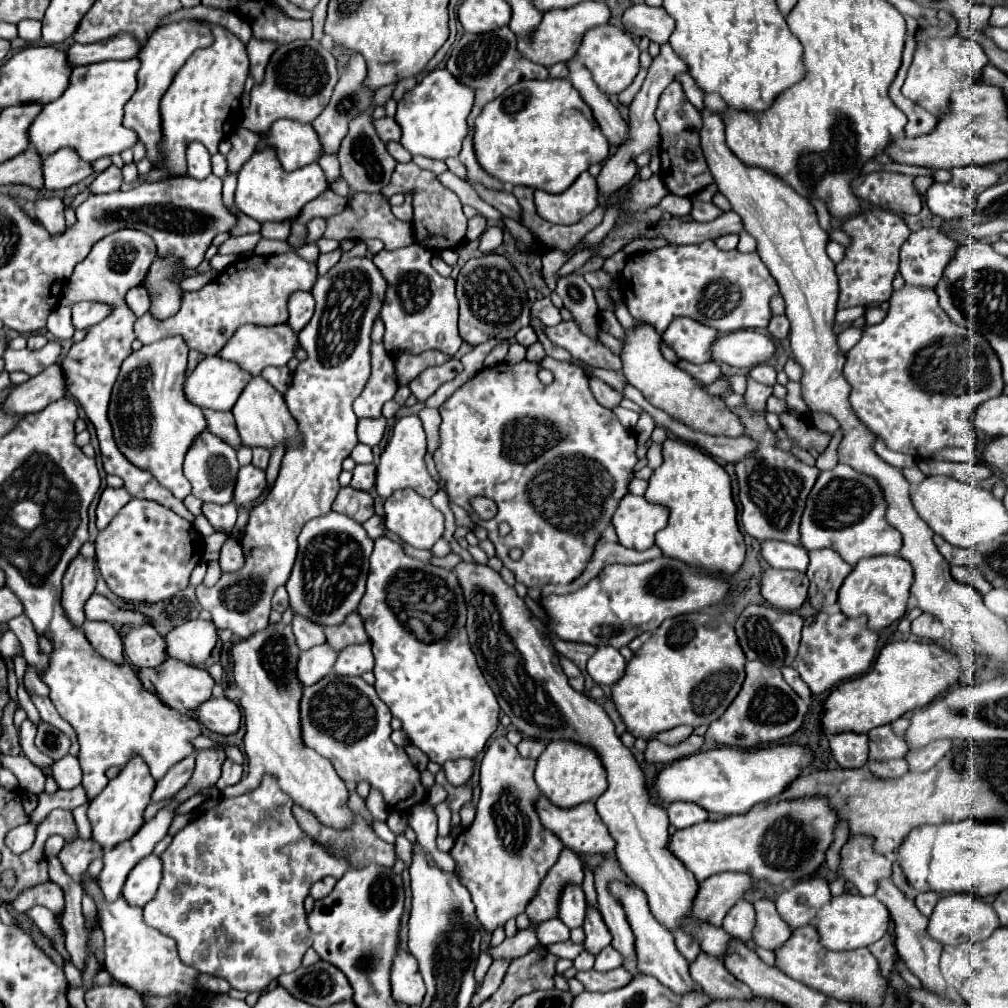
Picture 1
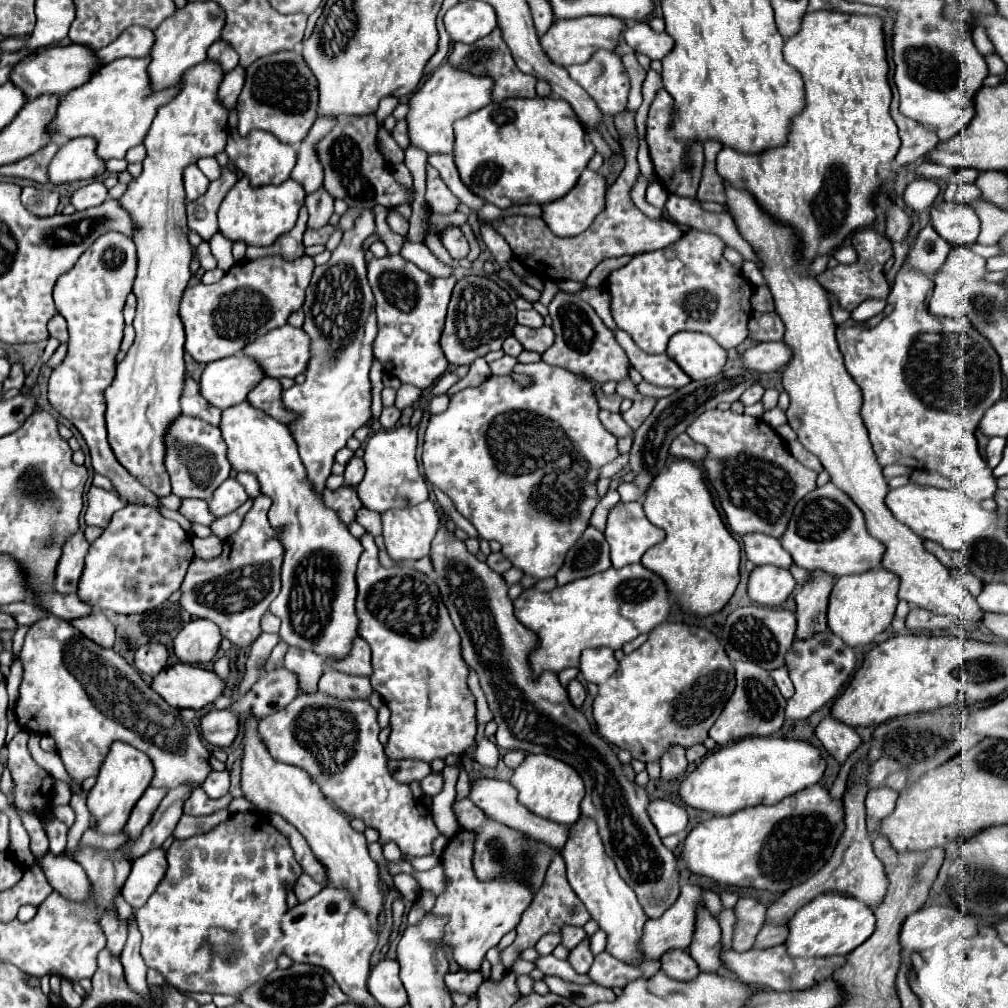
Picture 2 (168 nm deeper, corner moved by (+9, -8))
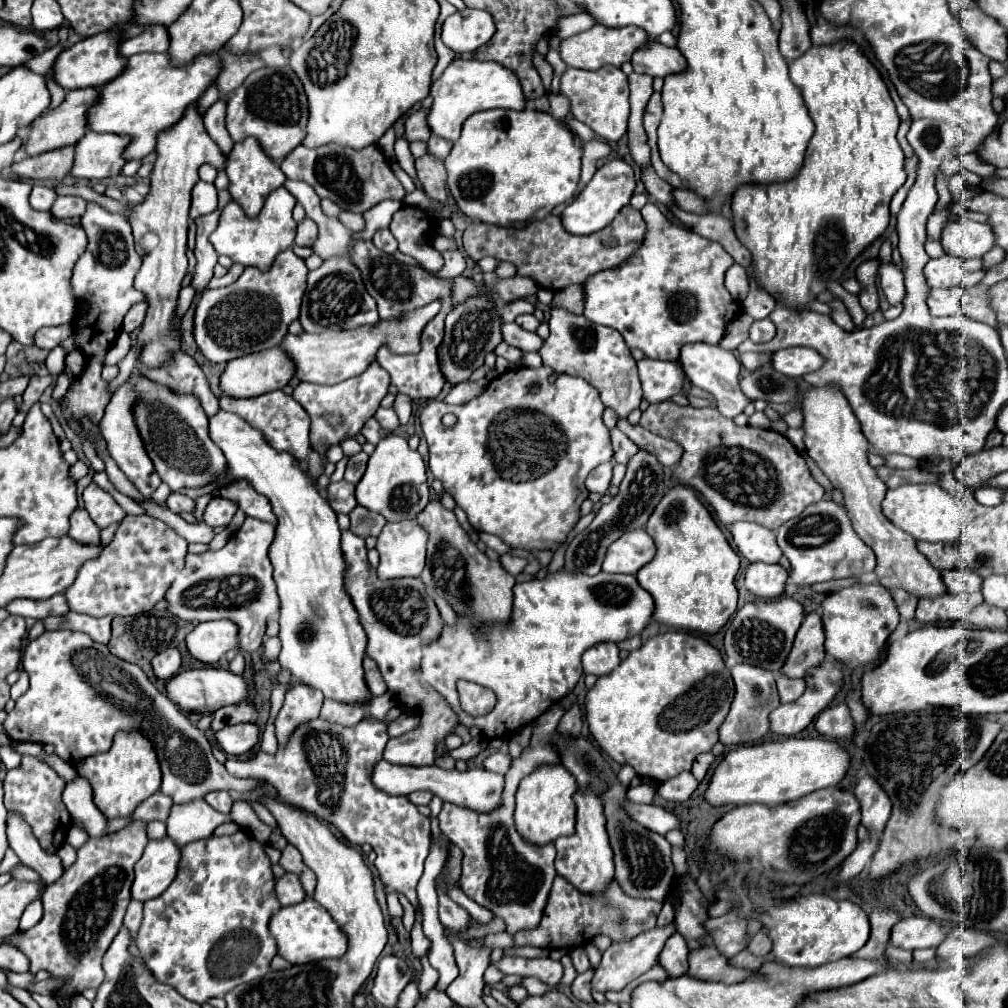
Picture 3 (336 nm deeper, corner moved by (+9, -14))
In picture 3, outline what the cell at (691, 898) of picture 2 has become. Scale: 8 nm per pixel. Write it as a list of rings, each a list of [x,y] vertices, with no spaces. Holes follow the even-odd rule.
[[[667,924],[667,926],[655,926],[647,932],[641,932],[639,936],[635,936],[633,940],[627,940],[627,942],[613,942],[605,952],[603,952],[603,958],[601,958],[601,964],[599,968],[595,970],[595,976],[591,980],[591,986],[599,992],[607,992],[607,990],[621,990],[625,988],[631,980],[639,978],[641,974],[645,974],[647,970],[651,970],[655,964],[657,964],[657,956],[659,952],[663,950],[667,938],[671,938],[673,934],[677,932],[675,924]]]

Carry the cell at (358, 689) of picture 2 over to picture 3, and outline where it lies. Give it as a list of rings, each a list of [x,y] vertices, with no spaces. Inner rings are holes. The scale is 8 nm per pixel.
[[[325,698],[321,706],[321,716],[339,722],[343,726],[353,726],[359,720],[363,720],[367,714],[367,706],[345,706],[345,702],[333,702],[331,698]]]

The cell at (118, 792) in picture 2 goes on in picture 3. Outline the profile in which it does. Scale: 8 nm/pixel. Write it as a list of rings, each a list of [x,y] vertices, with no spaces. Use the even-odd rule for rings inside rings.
[[[119,732],[107,752],[85,758],[81,766],[77,764],[77,772],[89,780],[93,802],[105,818],[129,818],[129,814],[133,814],[145,798],[155,794],[161,784],[161,770],[153,744],[149,744],[149,740],[139,732]]]

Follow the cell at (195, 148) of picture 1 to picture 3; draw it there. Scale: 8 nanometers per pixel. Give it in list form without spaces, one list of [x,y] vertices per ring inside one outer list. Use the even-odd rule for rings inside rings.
[[[199,180],[193,186],[191,196],[193,196],[193,200],[191,200],[191,218],[209,214],[209,212],[213,212],[217,208],[217,190],[215,190],[215,184]]]

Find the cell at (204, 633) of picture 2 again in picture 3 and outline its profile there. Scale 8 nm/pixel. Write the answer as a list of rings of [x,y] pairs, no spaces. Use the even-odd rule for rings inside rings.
[[[231,620],[201,622],[185,638],[185,642],[195,660],[203,664],[215,664],[225,652],[237,648],[237,626]]]

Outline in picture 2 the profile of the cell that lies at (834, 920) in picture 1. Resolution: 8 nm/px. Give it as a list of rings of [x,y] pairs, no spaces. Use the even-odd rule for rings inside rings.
[[[819,894],[809,904],[799,908],[787,924],[789,934],[783,942],[787,954],[793,958],[815,958],[815,956],[833,956],[849,954],[853,948],[863,944],[869,934],[875,930],[875,916],[867,904],[857,898],[841,894]]]

